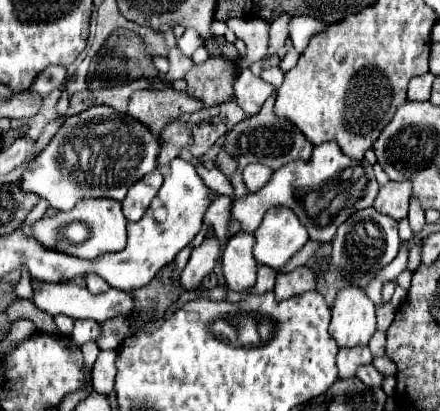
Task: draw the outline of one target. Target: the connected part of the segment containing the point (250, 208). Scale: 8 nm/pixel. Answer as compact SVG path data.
M330 141L314 147L310 161L292 161L282 169L274 171L268 185L256 193L246 193L232 203L232 219L240 223L240 231L254 233L260 227L262 215L276 205L294 209L302 225L306 225L310 239L332 241L340 223L344 223L352 213L370 207L378 193L378 181L374 177L372 165L362 161L352 161L340 147Z

